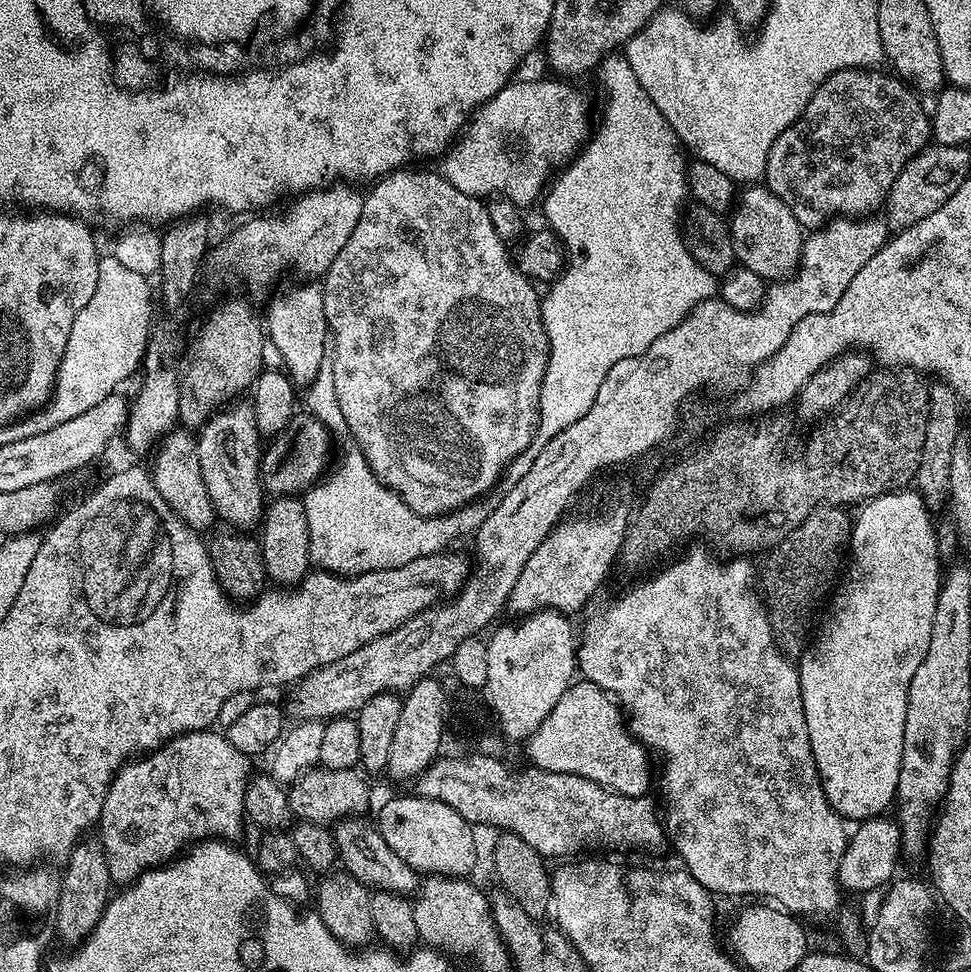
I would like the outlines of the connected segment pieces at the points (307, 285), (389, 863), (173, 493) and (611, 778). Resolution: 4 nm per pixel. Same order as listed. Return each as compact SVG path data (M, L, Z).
M300 282L297 288L280 292L268 304L266 316L266 336L281 356L285 372L294 386L307 388L317 377L318 370L326 362L330 333L324 309L324 289L316 282Z
M341 818L335 821L331 829L335 840L334 851L343 871L358 878L358 882L382 892L415 893L418 887L417 872L406 866L406 862L402 862L402 858L398 858L390 846L386 846L386 838L382 838L379 827L375 823L367 824L366 821L364 818Z
M173 430L160 441L152 458L150 475L158 494L166 498L166 506L170 506L170 510L174 510L174 514L182 518L188 528L201 534L207 533L217 523L218 517L210 502L210 494L206 494L202 462L198 462L196 436L188 430Z
M591 680L569 684L558 698L558 706L528 737L526 747L527 763L533 768L576 774L623 796L642 796L649 791L649 749L628 731L620 705Z

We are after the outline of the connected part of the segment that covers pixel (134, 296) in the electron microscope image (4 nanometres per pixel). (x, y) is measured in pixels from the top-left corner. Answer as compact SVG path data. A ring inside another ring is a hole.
M114 254L103 255L99 262L99 276L98 287L91 295L90 301L82 308L75 316L74 324L70 330L70 338L67 339L66 354L62 354L62 362L58 366L58 374L56 375L56 387L52 389L52 396L43 408L28 413L26 416L21 416L19 420L12 421L12 442L19 442L24 438L30 438L31 435L42 434L43 431L50 430L51 427L58 426L59 423L69 422L70 419L76 418L78 414L83 414L90 407L95 406L102 402L107 395L115 393L120 387L119 384L123 382L127 376L137 375L138 369L143 365L145 350L148 348L148 342L152 336L152 329L150 324L152 322L152 300L154 304L154 292L150 290L150 286L144 275L140 274L139 269L133 265L128 265L117 260Z

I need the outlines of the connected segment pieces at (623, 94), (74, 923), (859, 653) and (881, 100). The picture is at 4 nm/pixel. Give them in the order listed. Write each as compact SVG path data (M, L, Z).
M609 54L603 60L616 88L610 95L603 97L604 117L597 128L595 125L578 153L578 172L567 172L564 167L559 169L542 197L547 227L563 242L567 267L547 285L548 293L545 291L540 301L540 317L548 339L548 365L542 378L540 424L536 428L536 437L530 446L526 446L526 450L522 450L522 454L508 463L491 492L443 516L420 516L410 510L398 493L387 488L373 474L360 451L346 453L336 469L333 467L302 496L306 526L310 530L310 558L317 569L335 572L337 576L360 576L363 572L397 568L414 558L445 551L451 545L448 544L451 540L471 537L482 526L482 522L494 514L494 506L502 502L505 494L514 490L522 478L526 478L530 466L534 466L534 458L542 454L549 442L559 432L566 430L566 426L578 422L578 418L582 418L582 414L594 406L594 398L598 398L598 386L602 386L602 378L610 374L610 366L614 366L614 362L642 354L650 342L654 342L654 338L662 338L666 330L674 330L678 322L685 320L696 304L717 295L717 277L692 257L684 241L682 209L690 196L689 161L684 160L685 149L670 122L666 122L658 106L650 102L650 94L642 90L634 70L630 70L630 62L620 54Z
M81 839L73 846L70 855L63 861L60 893L54 902L54 932L59 939L61 936L66 943L72 944L68 946L79 945L92 933L114 892L104 847L99 839L88 839Z
M915 490L885 492L884 495L867 501L860 510L861 512L854 516L850 559L844 569L849 578L836 599L836 608L833 609L832 620L827 627L828 633L819 639L813 639L798 660L802 686L802 710L806 714L806 730L810 734L810 750L814 754L820 785L826 794L826 802L830 802L832 809L848 822L863 822L874 816L883 816L893 807L898 790L898 774L902 766L902 742L906 734L906 702L910 694L910 681L913 680L918 666L922 666L922 658L926 658L926 650L930 650L930 630L934 630L934 610L942 583L942 567L940 568L942 558L936 549L934 520L928 517L931 516L930 510L924 504L919 492Z
M871 67L862 68L843 68L834 74L830 74L830 78L826 78L818 86L818 90L810 98L810 102L806 106L806 110L798 119L786 130L782 130L782 134L778 134L778 138L774 142L774 146L770 146L770 154L766 162L766 170L764 171L763 183L774 194L778 194L778 198L782 198L790 206L790 210L794 214L794 218L798 218L798 222L805 229L815 230L828 223L829 220L837 218L864 218L875 208L883 209L889 198L889 192L898 174L902 173L904 167L912 158L918 155L924 148L927 148L932 140L932 122L929 113L924 112L924 108L920 105L921 97L905 81L897 78L895 75L887 76L884 72L871 72Z

